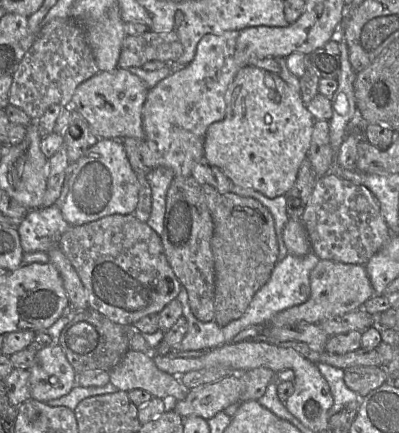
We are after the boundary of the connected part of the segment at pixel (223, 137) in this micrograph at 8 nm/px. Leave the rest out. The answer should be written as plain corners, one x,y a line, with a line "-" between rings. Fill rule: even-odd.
248,65
237,72
228,86
225,103
224,119
212,123
207,129
204,156
237,186
254,189
269,198
287,194
307,158
315,122
300,92
290,87
278,74

